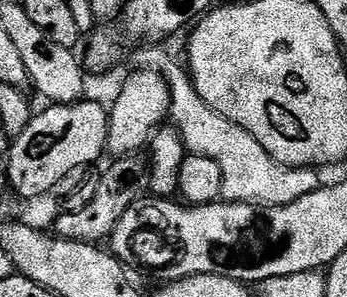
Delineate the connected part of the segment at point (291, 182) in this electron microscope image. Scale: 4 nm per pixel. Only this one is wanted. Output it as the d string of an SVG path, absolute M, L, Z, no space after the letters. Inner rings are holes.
M146 44L134 54L134 66L139 70L151 70L162 74L170 89L170 118L178 135L186 146L187 154L208 156L220 164L222 177L222 198L228 202L253 202L260 206L287 206L300 196L308 196L320 185L319 171L314 168L297 170L280 164L260 148L260 144L244 128L232 120L220 116L196 92L194 79L190 77L187 63L181 57L173 58L162 44ZM182 61L182 62L181 62Z

